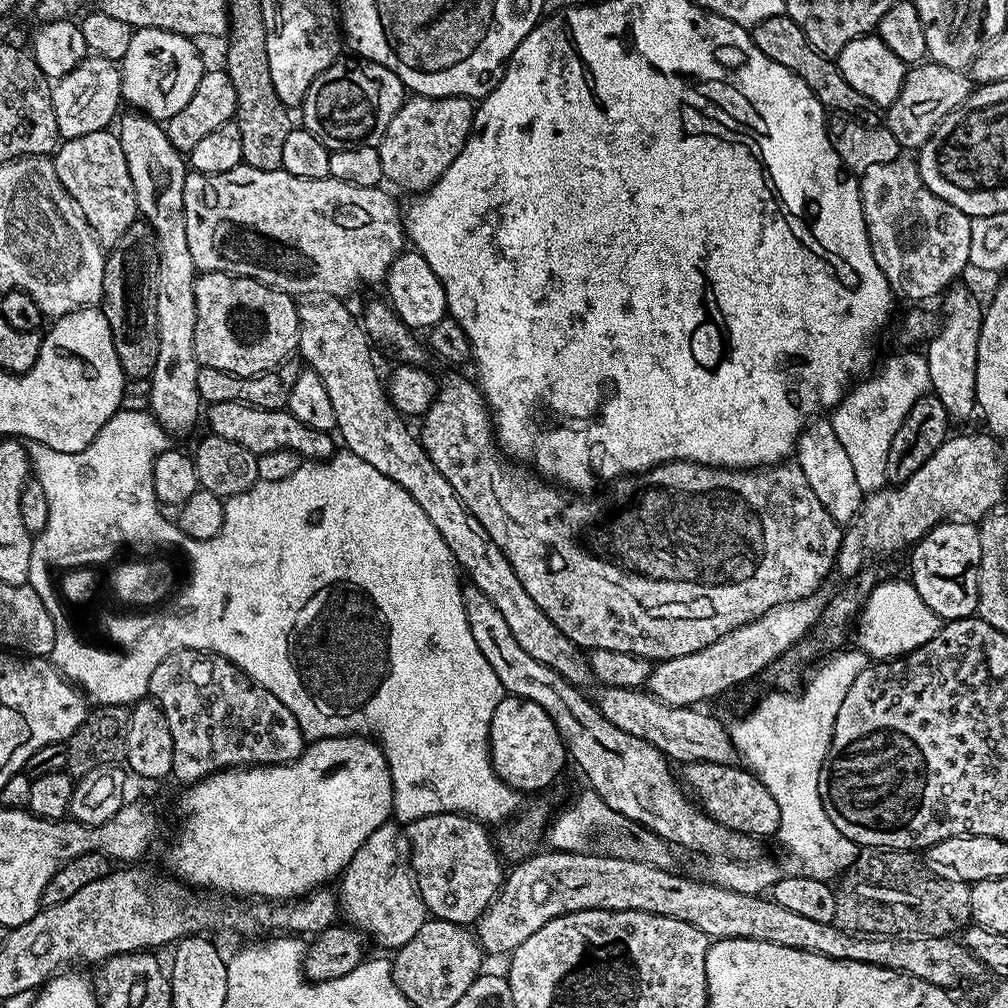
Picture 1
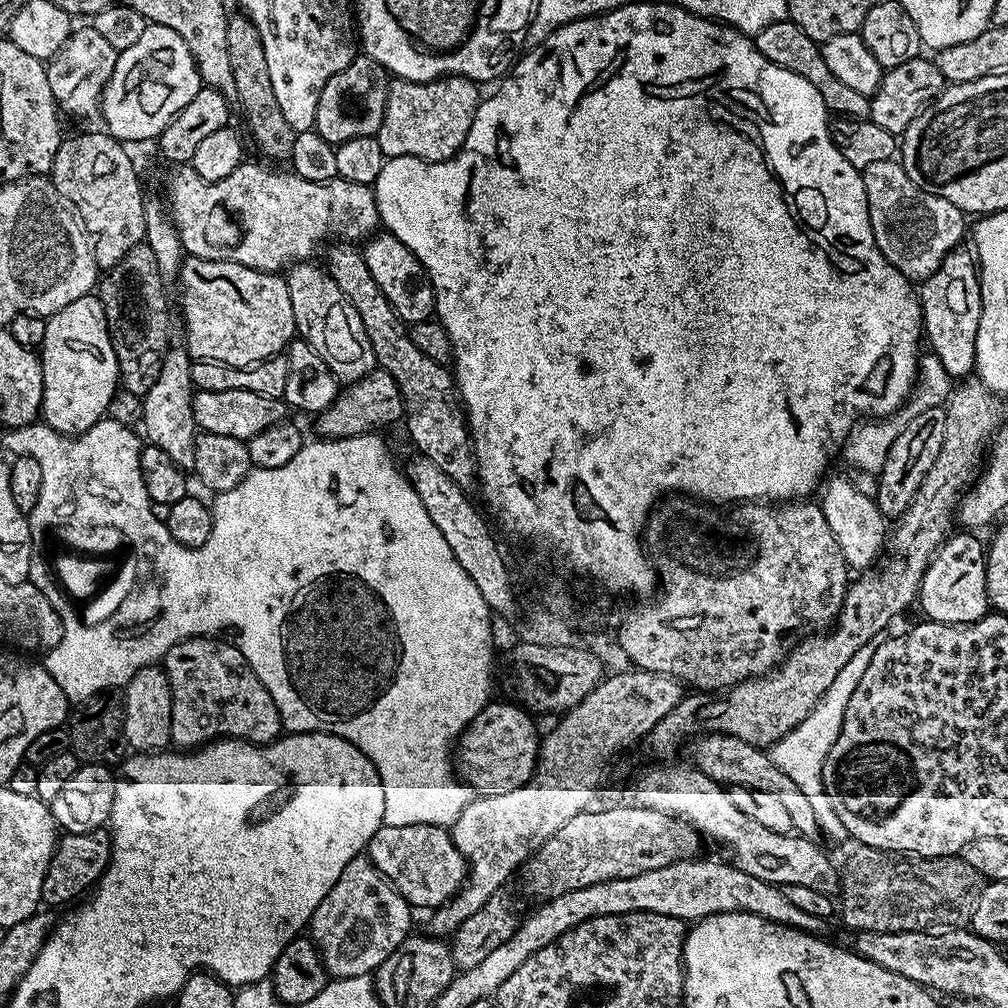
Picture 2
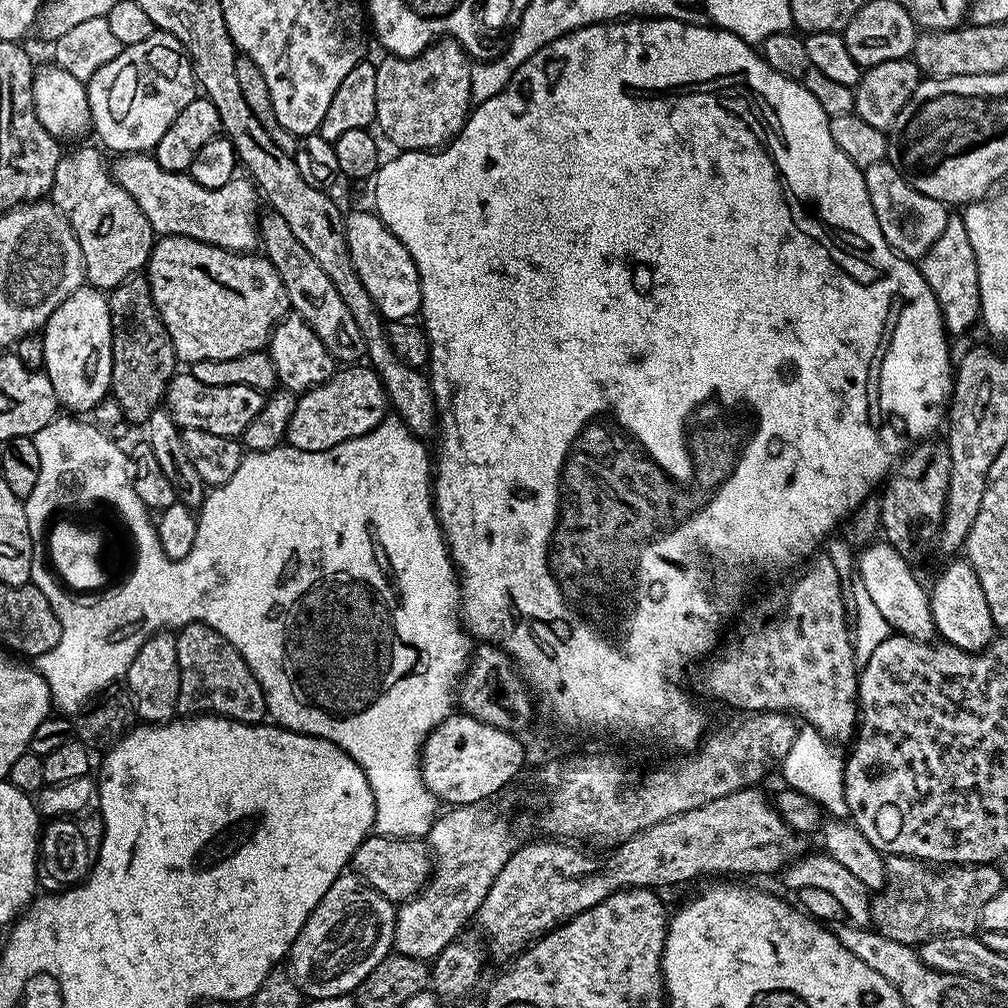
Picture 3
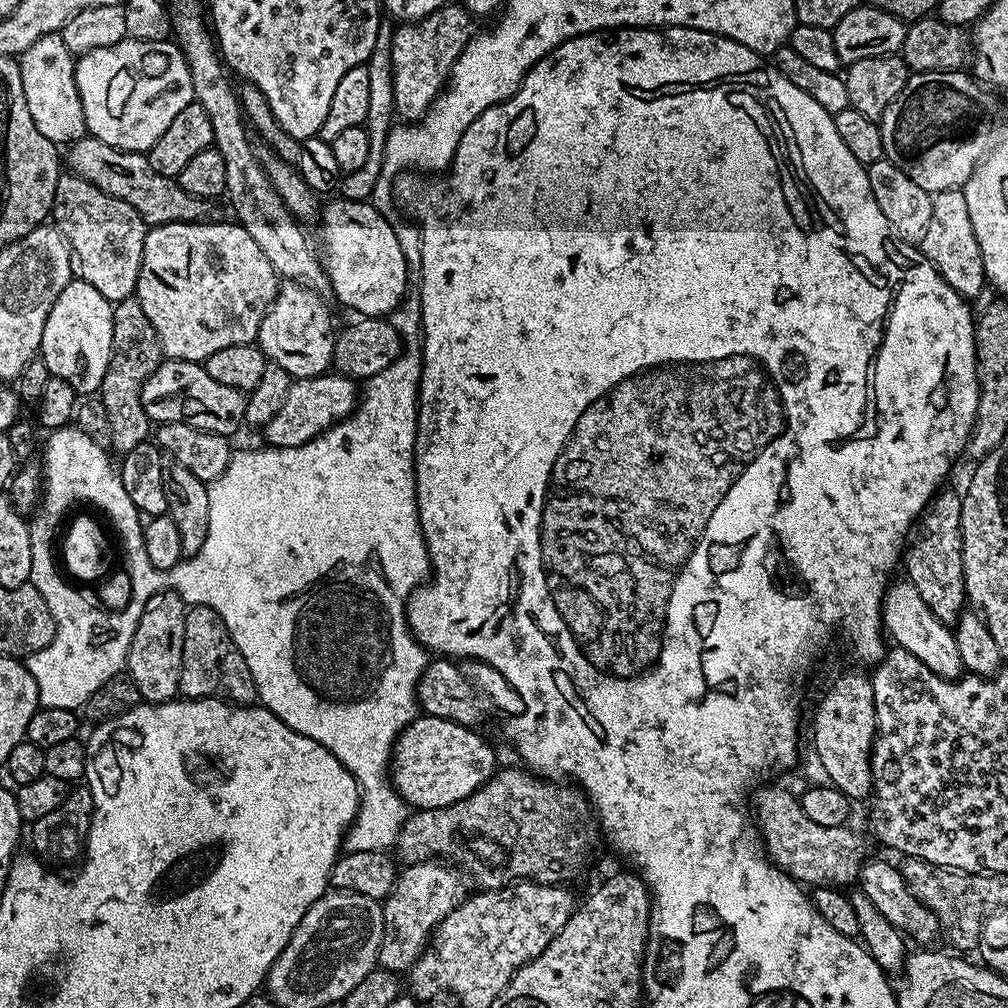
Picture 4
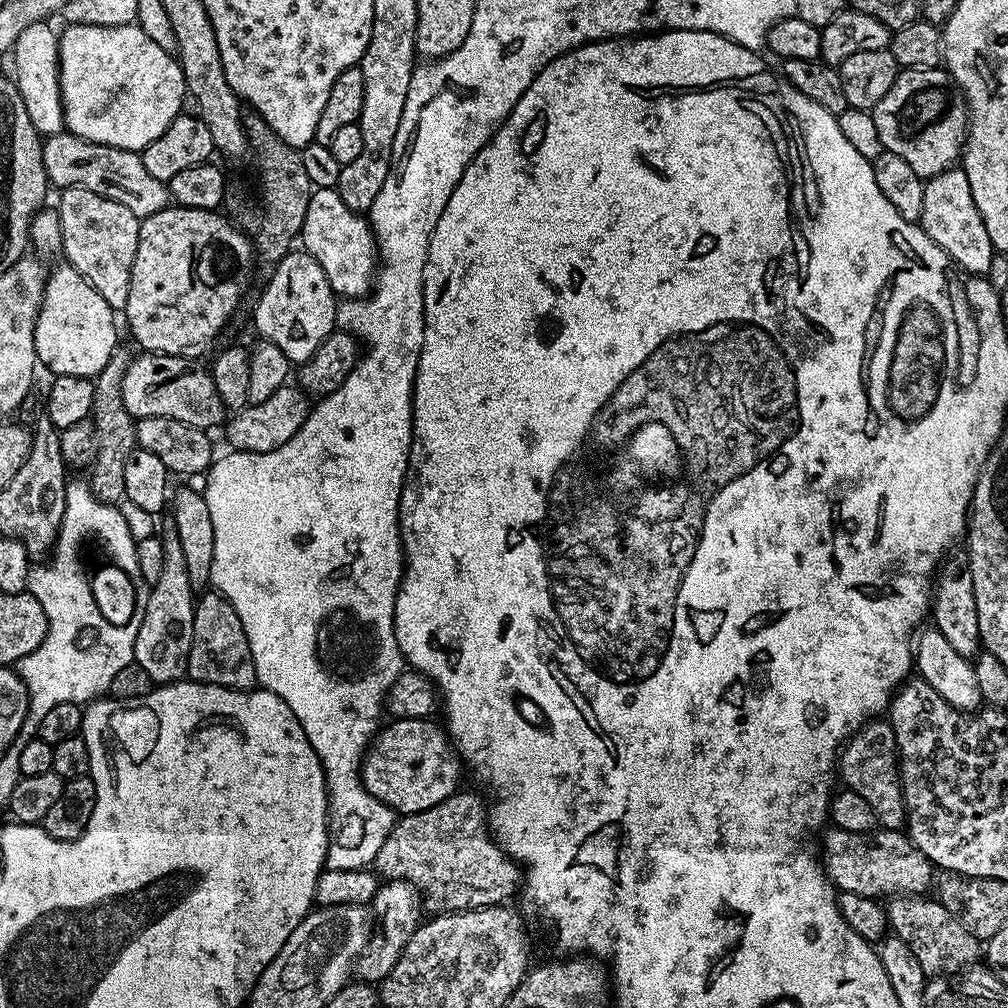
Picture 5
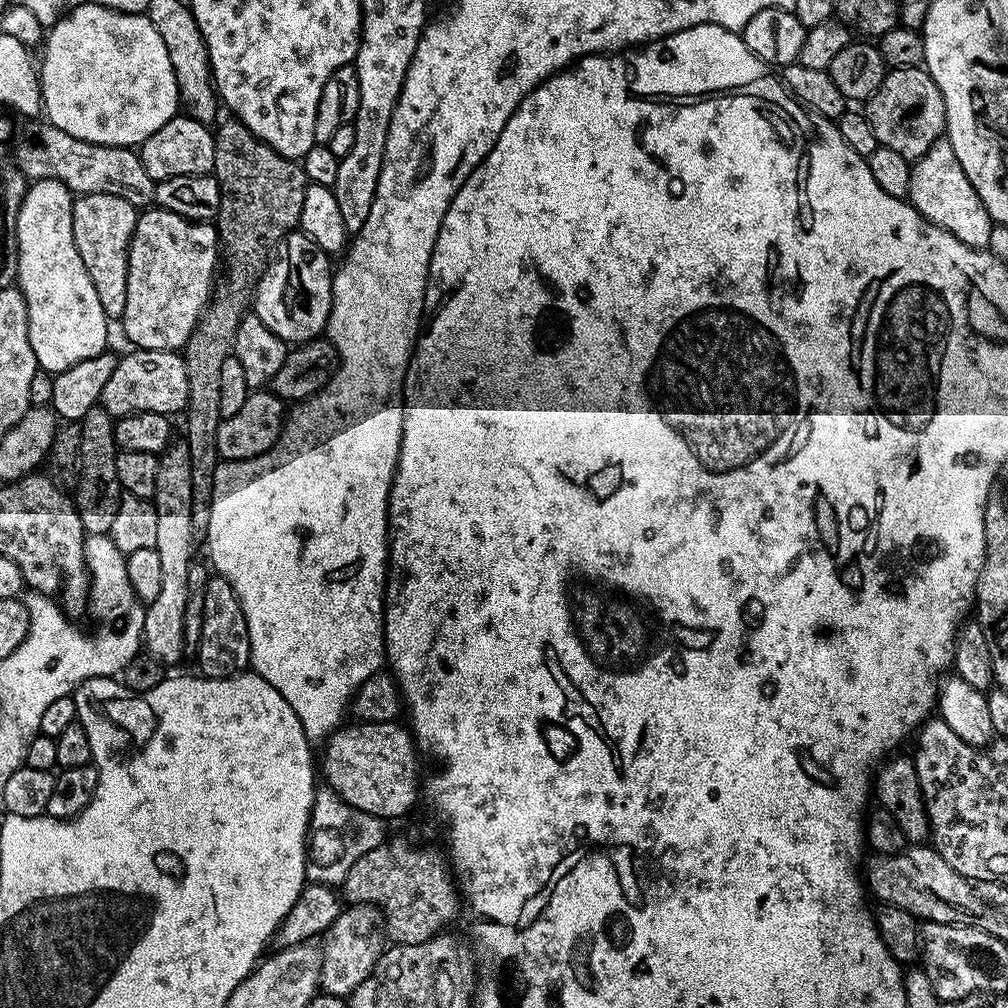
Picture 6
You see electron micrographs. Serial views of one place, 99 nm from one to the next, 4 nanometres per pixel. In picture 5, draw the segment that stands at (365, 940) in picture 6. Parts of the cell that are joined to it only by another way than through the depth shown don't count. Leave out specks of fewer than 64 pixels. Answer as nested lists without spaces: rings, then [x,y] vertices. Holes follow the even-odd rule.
[[[389,880],[381,883],[376,897],[372,899],[370,911],[378,921],[378,931],[368,939],[368,945],[356,960],[354,976],[365,984],[376,986],[386,978],[386,974],[390,974],[390,970],[394,970],[394,962],[402,958],[406,942],[410,942],[414,930],[422,923],[422,893],[405,880]]]

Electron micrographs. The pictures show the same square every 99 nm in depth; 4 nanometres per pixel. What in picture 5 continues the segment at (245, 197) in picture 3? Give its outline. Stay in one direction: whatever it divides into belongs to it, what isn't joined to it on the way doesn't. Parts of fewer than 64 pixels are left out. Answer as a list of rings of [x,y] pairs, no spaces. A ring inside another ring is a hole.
[[[67,130],[49,135],[43,141],[43,146],[48,183],[55,187],[57,184],[57,189],[81,187],[82,190],[92,190],[104,198],[120,202],[139,218],[169,207],[170,193],[167,183],[153,178],[146,171],[140,152],[90,142]]]

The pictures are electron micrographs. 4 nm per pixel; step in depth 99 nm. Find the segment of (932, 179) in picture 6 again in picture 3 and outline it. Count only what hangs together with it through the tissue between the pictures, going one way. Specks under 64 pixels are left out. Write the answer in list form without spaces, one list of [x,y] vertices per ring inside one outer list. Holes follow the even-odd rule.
[[[949,215],[946,230],[938,234],[938,242],[934,242],[926,255],[920,257],[918,267],[930,290],[938,298],[940,313],[944,315],[944,323],[949,333],[964,332],[972,323],[980,320],[978,262],[974,246],[970,246],[970,238],[966,234],[963,215]]]

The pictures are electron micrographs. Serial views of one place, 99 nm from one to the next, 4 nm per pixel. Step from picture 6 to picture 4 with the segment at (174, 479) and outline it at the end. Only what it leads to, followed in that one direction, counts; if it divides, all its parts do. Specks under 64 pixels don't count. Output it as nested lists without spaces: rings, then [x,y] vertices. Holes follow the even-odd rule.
[[[165,590],[155,592],[148,597],[146,606],[142,610],[142,618],[138,618],[138,626],[132,635],[130,650],[128,651],[127,675],[138,686],[141,701],[149,704],[164,704],[168,700],[177,699],[180,691],[180,675],[182,674],[182,646],[186,642],[186,614],[188,608],[184,599],[178,593]]]

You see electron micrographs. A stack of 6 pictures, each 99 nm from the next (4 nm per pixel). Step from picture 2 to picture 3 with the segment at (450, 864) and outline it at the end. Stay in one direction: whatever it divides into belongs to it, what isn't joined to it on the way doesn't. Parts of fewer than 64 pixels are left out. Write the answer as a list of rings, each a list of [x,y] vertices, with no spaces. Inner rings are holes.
[[[369,834],[358,846],[358,850],[354,850],[350,868],[355,875],[372,888],[376,888],[378,894],[382,894],[387,900],[403,902],[424,889],[428,877],[432,874],[433,857],[423,839],[407,840]]]

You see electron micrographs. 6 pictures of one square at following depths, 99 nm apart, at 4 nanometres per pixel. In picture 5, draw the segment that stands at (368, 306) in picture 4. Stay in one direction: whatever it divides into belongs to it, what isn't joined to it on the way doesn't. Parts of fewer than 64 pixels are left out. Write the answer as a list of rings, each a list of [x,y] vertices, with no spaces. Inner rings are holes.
[[[317,188],[309,196],[299,239],[302,241],[303,251],[309,252],[318,262],[318,266],[322,266],[322,274],[326,274],[326,282],[330,282],[337,297],[363,298],[373,291],[374,277],[378,271],[378,249],[372,225],[361,213],[350,210],[350,206],[342,202],[335,188]]]

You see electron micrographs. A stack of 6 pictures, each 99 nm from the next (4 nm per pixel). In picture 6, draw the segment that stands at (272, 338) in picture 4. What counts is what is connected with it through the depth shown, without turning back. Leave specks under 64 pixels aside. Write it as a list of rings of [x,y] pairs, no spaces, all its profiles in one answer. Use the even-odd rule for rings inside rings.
[[[297,230],[284,237],[260,276],[254,315],[262,318],[262,322],[289,346],[309,344],[325,335],[332,309],[334,275],[334,264],[328,260],[331,260],[329,253],[323,252],[305,232]]]

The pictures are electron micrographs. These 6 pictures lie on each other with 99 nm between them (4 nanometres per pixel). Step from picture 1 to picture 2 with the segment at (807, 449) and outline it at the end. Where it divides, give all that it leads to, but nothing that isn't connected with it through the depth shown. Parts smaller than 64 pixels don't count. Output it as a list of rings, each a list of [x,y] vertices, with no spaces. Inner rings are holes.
[[[829,475],[819,485],[818,503],[849,569],[868,568],[881,555],[886,544],[886,518],[878,510],[875,499],[859,492],[844,476]],[[820,496],[820,497],[819,497]],[[880,552],[880,553],[879,553]]]

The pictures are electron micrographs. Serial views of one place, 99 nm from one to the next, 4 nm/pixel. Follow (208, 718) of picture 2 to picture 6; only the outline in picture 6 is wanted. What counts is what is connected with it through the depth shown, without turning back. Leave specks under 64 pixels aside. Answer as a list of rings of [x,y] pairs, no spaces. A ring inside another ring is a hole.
[[[218,574],[208,578],[206,598],[202,602],[202,638],[200,645],[194,649],[194,656],[200,663],[199,675],[210,678],[226,678],[243,672],[252,658],[246,614],[238,602],[238,594],[234,594],[234,586]]]

